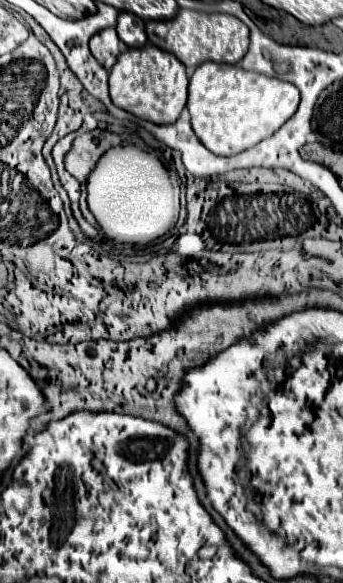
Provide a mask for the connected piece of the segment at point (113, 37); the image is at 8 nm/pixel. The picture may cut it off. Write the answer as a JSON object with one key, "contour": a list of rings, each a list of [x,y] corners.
{"contour":[[[106,28],[106,30],[96,32],[90,38],[90,52],[106,70],[110,70],[116,64],[116,58],[120,54],[120,46],[118,44],[120,44],[120,40],[118,40],[116,30],[114,28]]]}

